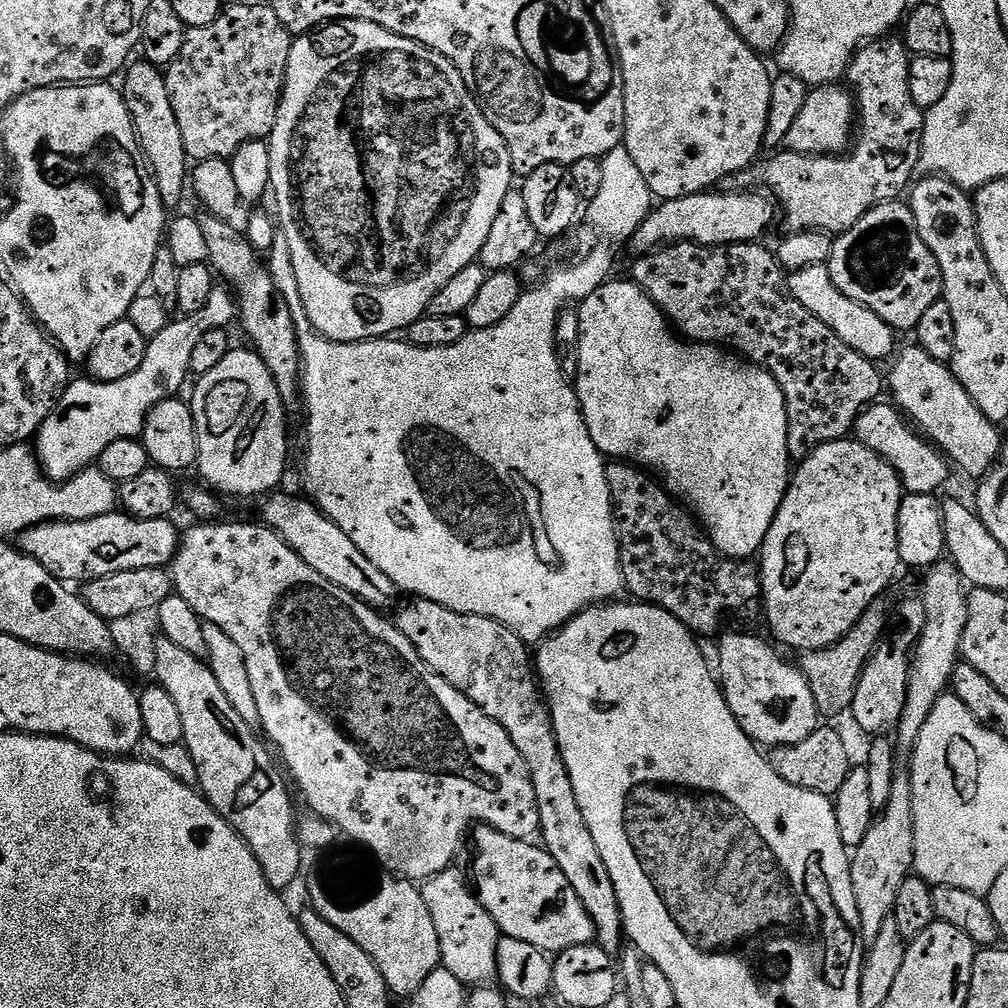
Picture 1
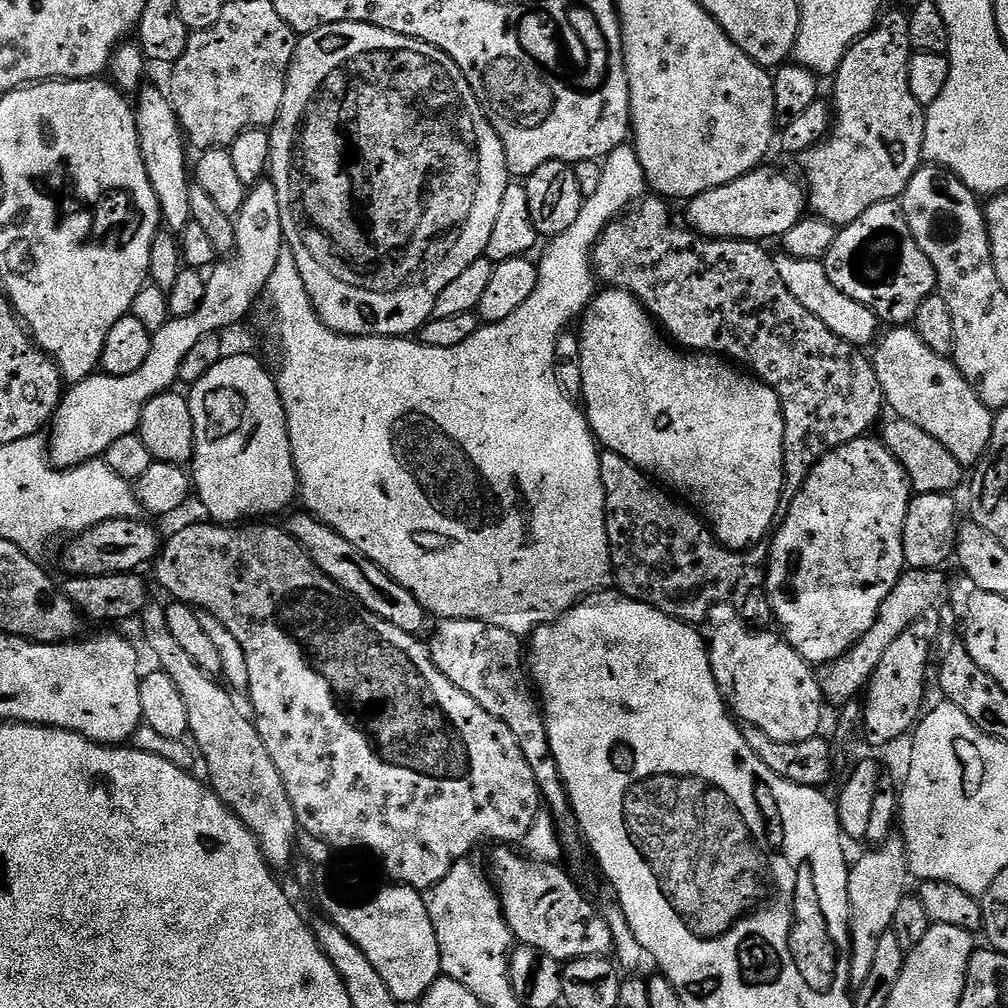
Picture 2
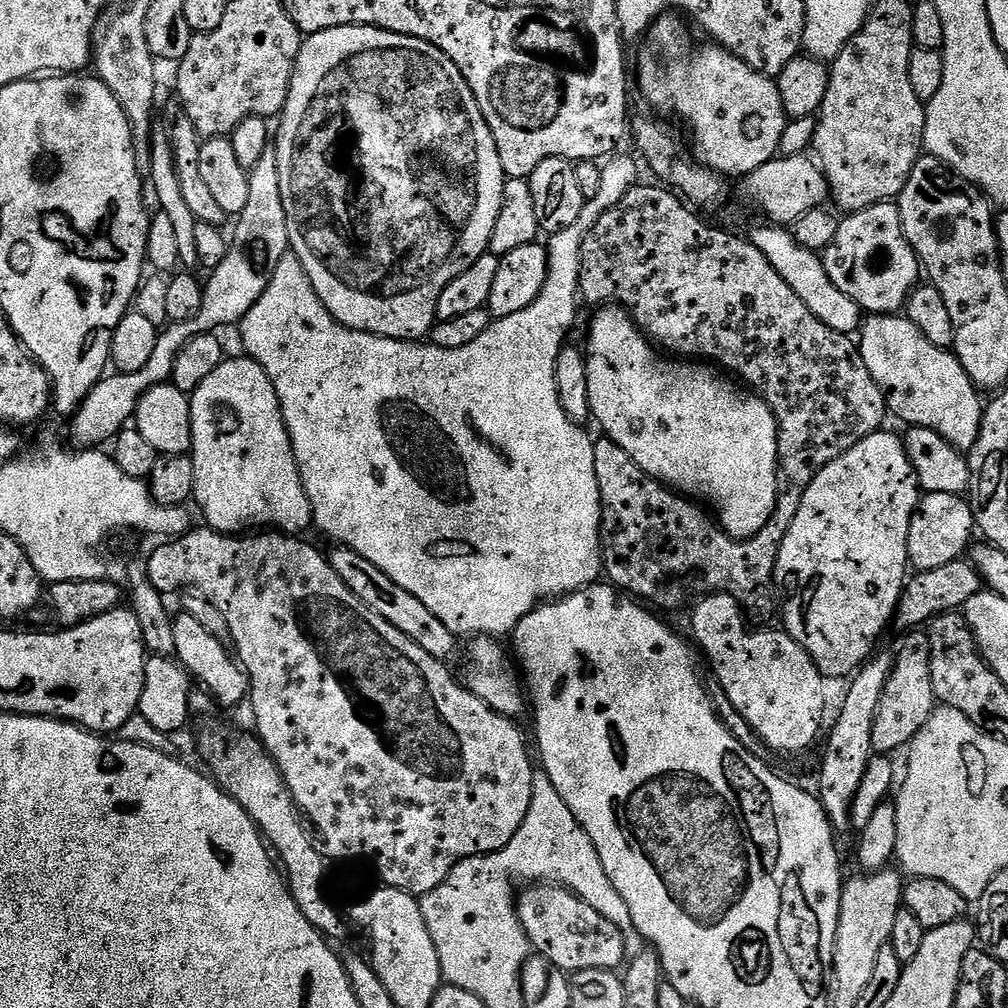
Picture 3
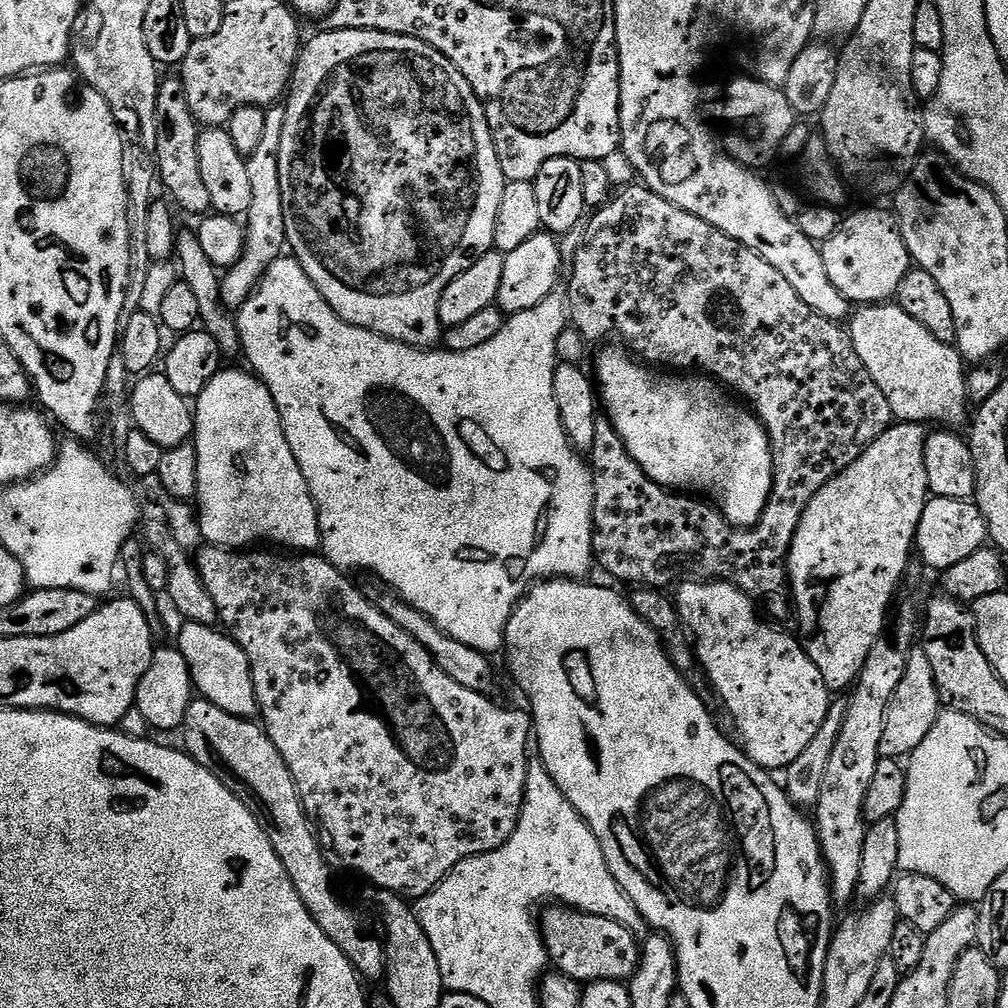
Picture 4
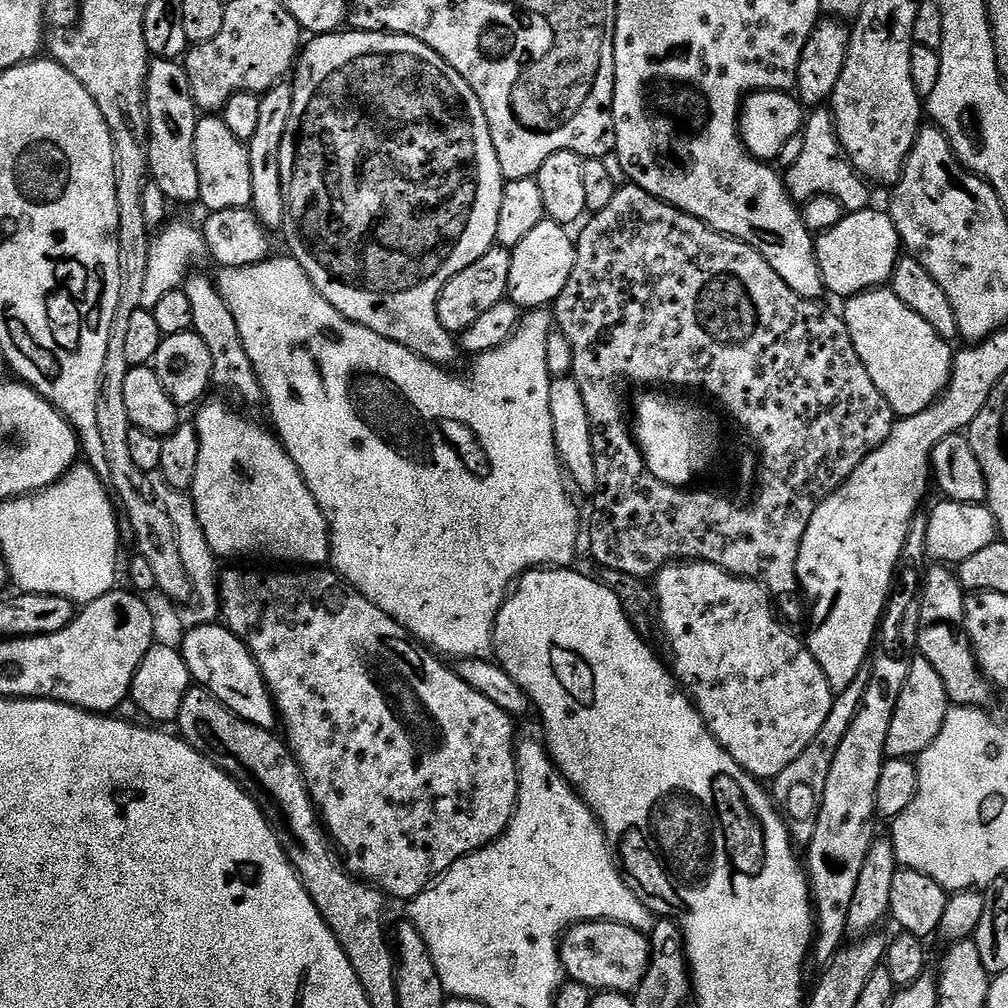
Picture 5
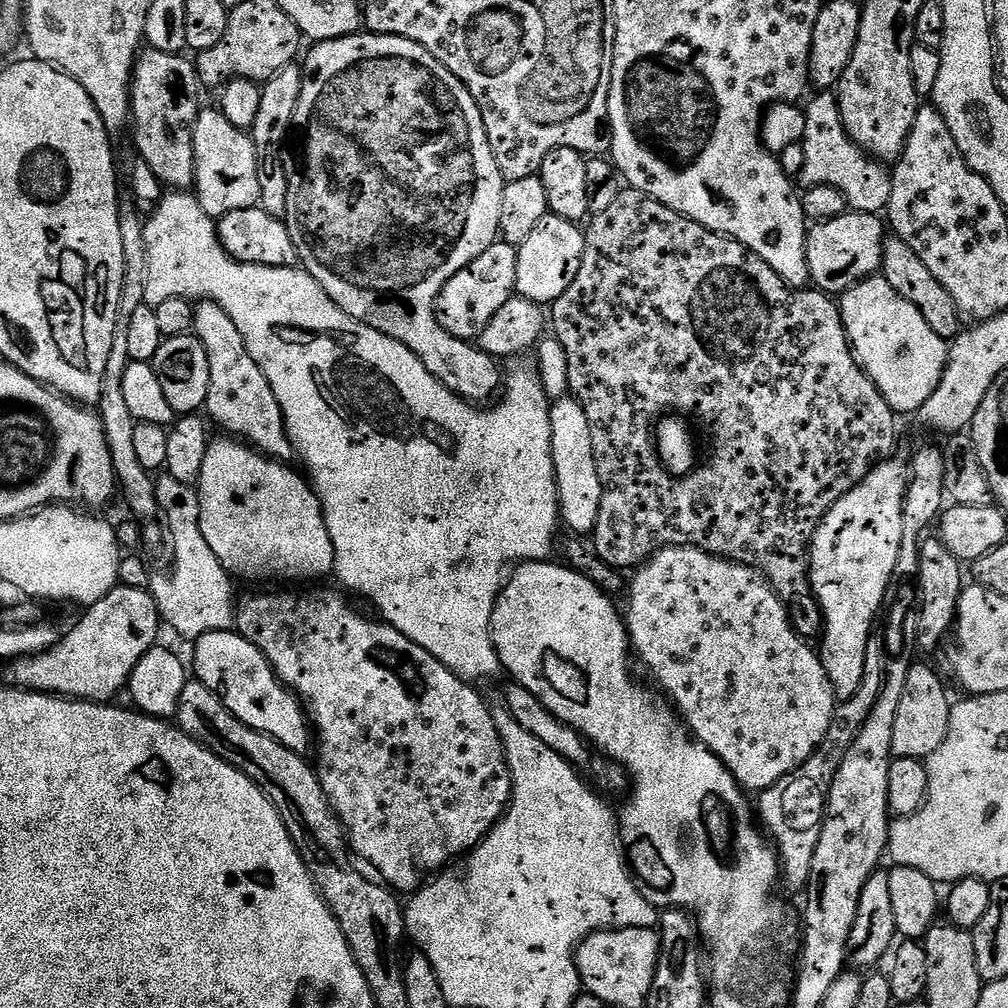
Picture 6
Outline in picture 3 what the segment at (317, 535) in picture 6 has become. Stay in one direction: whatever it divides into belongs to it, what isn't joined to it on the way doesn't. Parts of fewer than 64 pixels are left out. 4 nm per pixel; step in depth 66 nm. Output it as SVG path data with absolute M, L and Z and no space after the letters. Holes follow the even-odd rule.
M225 358L218 370L209 374L198 390L190 393L194 504L204 515L203 523L215 532L244 534L249 530L279 530L285 534L304 534L307 528L313 527L312 507L302 486L298 462L294 458L276 391L260 364L244 360Z

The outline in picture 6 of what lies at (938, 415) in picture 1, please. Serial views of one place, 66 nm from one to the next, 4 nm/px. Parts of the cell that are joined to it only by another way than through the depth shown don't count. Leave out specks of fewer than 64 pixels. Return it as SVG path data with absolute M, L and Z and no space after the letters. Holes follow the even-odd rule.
M883 275L869 276L861 284L855 284L839 297L838 303L844 329L861 370L874 382L893 412L919 413L921 406L931 398L942 382L944 367L948 364L949 341L938 338L938 334L930 330L926 318L918 314L918 306L910 306L910 302L906 302L906 298L902 298L902 294L898 294L898 290L894 290L894 286L890 286Z

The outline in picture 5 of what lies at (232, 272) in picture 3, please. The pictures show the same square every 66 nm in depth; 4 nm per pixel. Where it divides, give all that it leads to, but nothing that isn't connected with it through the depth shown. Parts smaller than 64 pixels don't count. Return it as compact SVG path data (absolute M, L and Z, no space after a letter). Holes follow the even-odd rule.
M291 83L275 84L269 92L260 96L260 119L254 138L247 141L250 158L250 190L252 191L251 209L269 230L280 230L284 226L284 199L282 198L282 166L280 151L282 138L288 129L290 114L294 110L294 90Z

